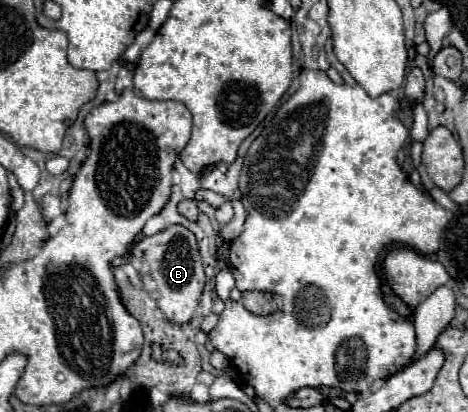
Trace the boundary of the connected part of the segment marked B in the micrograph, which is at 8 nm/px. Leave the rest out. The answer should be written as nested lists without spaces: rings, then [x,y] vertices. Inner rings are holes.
[[[169,226],[153,236],[139,240],[131,250],[129,260],[135,270],[141,272],[145,288],[155,298],[165,318],[185,324],[195,316],[195,308],[205,286],[205,272],[193,232],[189,232],[185,226]]]

